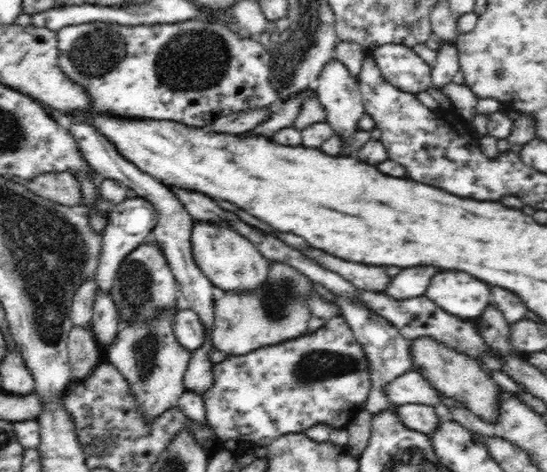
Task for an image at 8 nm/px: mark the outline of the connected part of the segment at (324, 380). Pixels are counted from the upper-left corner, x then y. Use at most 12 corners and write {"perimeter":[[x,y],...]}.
{"perimeter":[[342,316],[212,364],[208,425],[239,455],[371,390]]}

